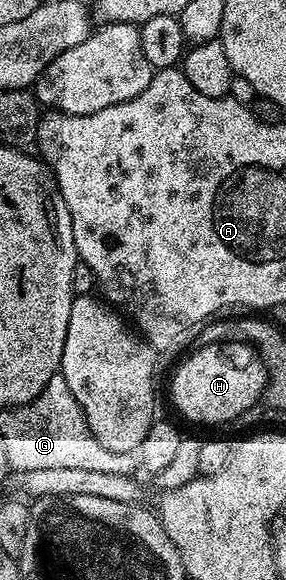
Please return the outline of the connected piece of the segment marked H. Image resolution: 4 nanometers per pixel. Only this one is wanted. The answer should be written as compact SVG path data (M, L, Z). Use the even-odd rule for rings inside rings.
M221 343L195 347L192 355L180 365L171 379L171 399L175 407L191 423L231 423L238 415L246 416L264 398L267 370L262 359L249 343Z

